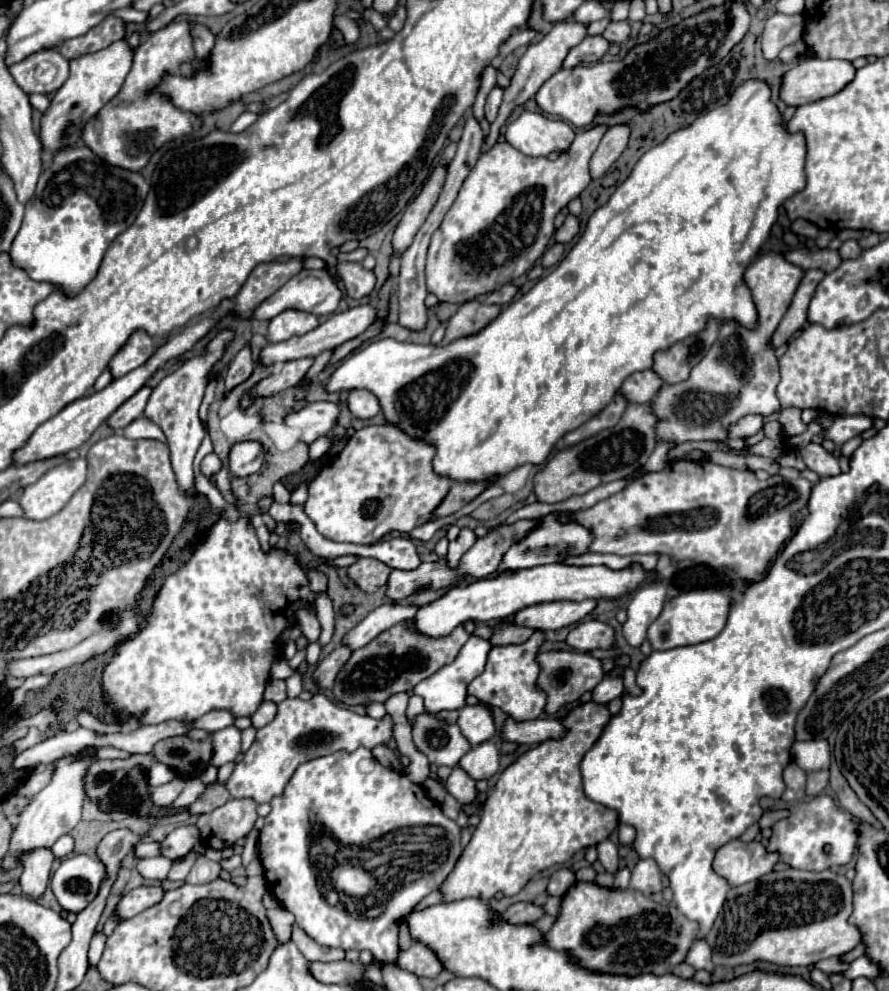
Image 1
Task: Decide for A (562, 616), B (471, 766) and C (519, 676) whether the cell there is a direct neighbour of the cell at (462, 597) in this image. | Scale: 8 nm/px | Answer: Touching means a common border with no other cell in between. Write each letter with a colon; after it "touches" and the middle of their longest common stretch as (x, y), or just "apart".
A: touches (555, 600)
B: apart
C: apart

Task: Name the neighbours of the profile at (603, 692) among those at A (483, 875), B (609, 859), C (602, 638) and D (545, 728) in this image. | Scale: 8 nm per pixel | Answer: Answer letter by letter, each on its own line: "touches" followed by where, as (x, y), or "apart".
A: touches (597, 703)
B: apart
C: apart
D: apart

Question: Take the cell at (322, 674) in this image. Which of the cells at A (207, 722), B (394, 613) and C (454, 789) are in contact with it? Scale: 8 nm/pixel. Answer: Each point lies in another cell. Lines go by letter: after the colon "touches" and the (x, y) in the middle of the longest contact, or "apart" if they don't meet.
A: apart
B: touches (346, 646)
C: apart

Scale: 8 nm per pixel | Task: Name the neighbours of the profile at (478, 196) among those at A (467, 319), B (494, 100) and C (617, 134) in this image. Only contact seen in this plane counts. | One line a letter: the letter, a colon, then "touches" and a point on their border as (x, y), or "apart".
A: touches (469, 300)
B: apart
C: touches (593, 153)

